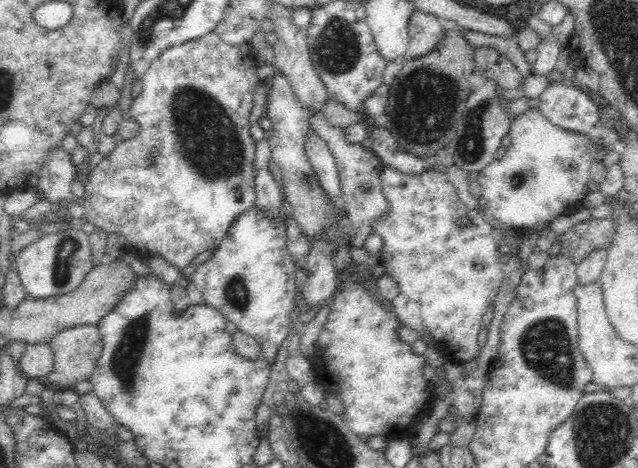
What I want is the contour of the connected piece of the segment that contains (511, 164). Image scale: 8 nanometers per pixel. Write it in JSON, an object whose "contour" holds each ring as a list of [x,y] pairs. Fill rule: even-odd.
{"contour":[[[538,108],[528,110],[514,119],[508,134],[511,143],[504,156],[500,160],[494,159],[494,162],[478,171],[476,181],[481,187],[480,198],[488,214],[502,224],[525,232],[541,221],[549,224],[558,216],[579,208],[581,200],[586,196],[584,187],[590,182],[590,170],[597,150],[595,144],[583,134],[556,126]]]}

